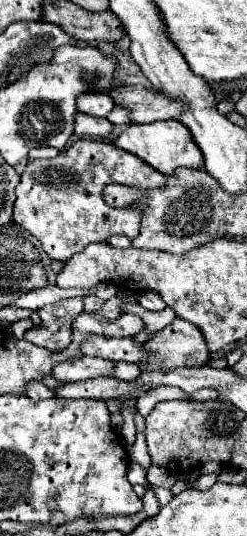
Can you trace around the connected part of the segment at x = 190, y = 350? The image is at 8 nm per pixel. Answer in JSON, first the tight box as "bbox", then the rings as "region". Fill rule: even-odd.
{"bbox":[140,320,210,370],"region":[[[184,320],[184,328],[166,326],[156,334],[150,334],[144,342],[148,360],[140,364],[140,370],[174,370],[174,368],[202,368],[210,352],[198,326]]]}

